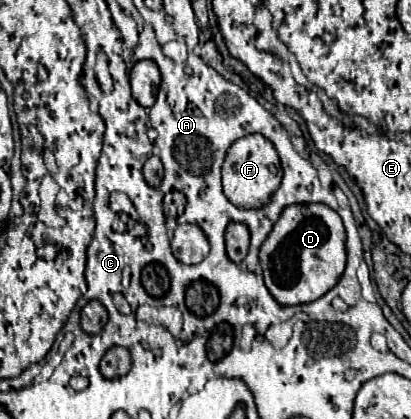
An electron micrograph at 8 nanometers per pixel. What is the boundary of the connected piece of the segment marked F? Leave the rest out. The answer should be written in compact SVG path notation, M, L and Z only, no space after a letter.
M249 133L249 135L237 139L227 149L227 157L223 161L221 175L223 175L223 191L233 205L245 207L245 209L263 207L269 201L271 193L281 183L279 155L277 155L273 143L269 139L265 139L261 133Z

